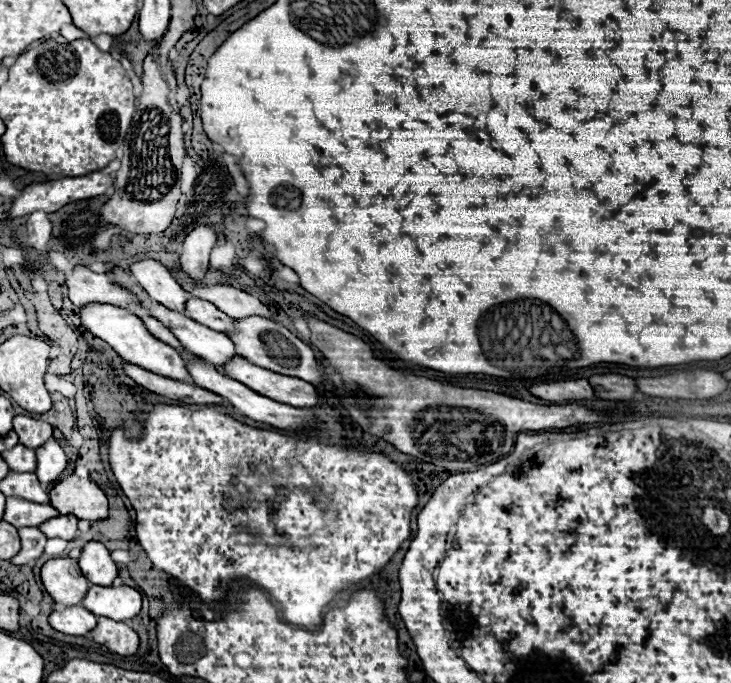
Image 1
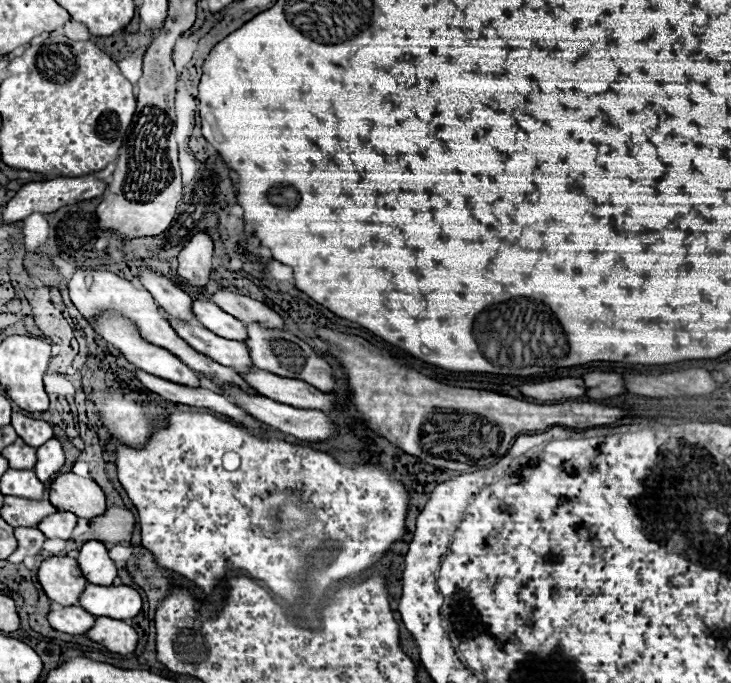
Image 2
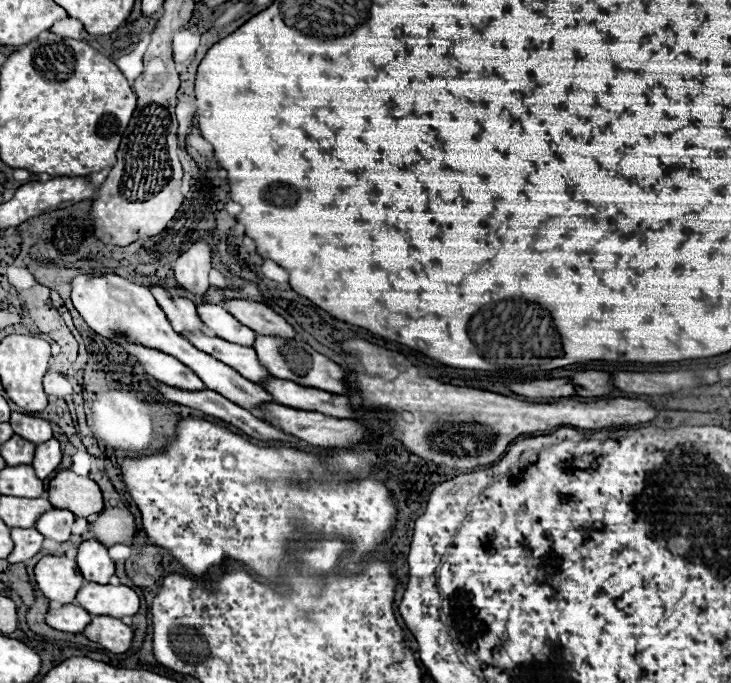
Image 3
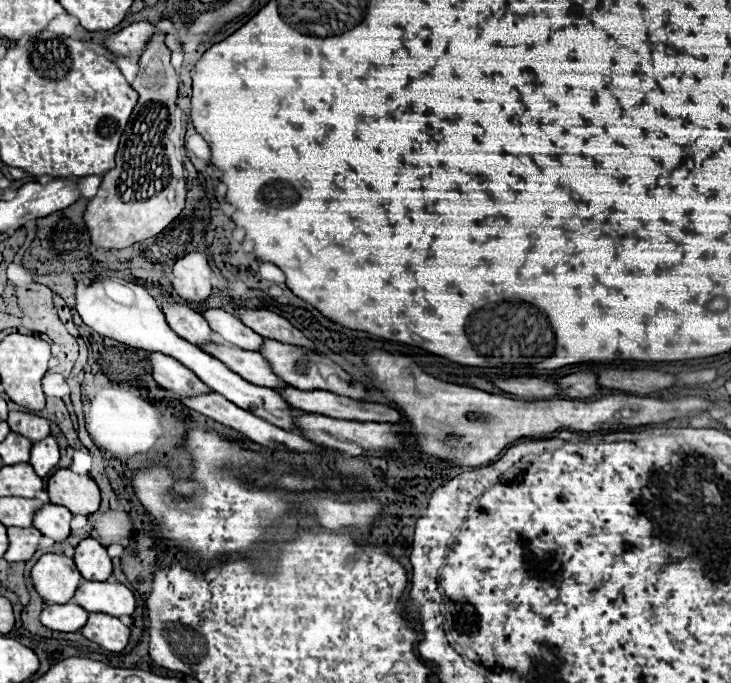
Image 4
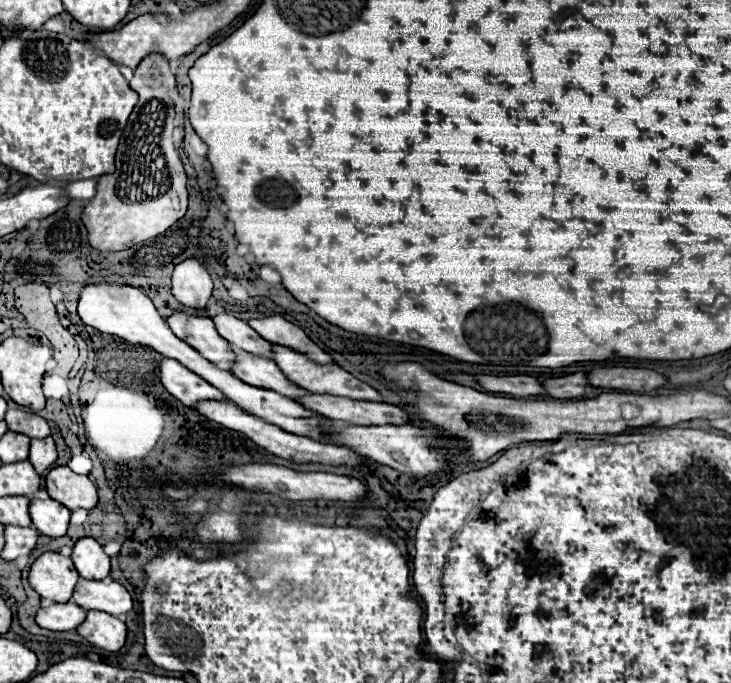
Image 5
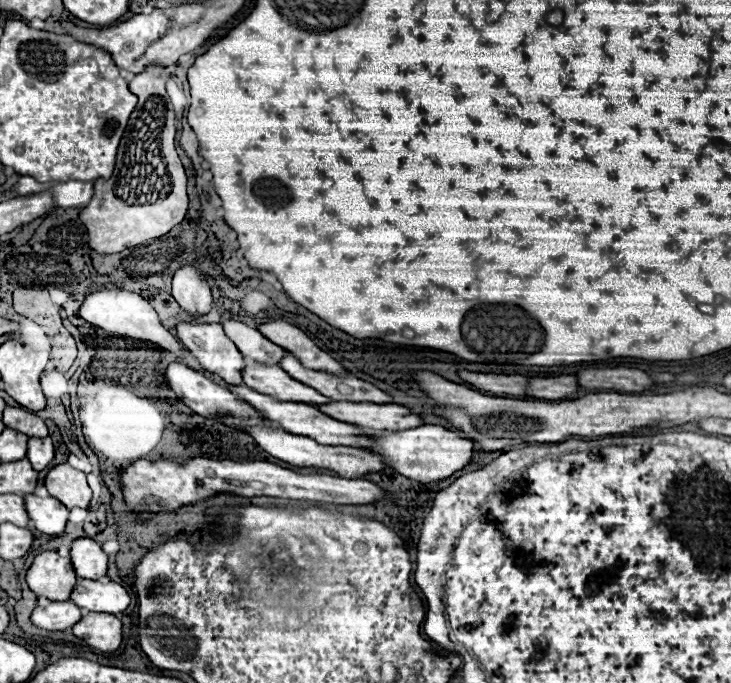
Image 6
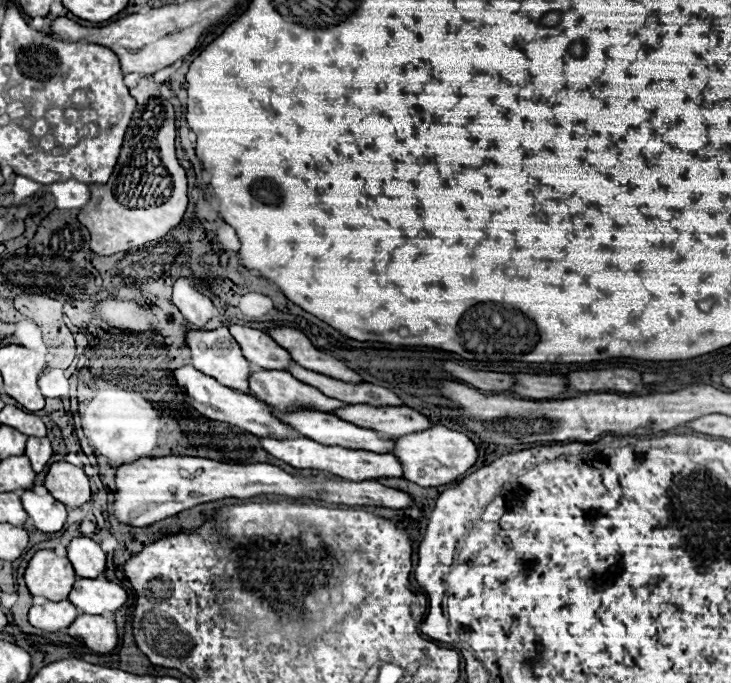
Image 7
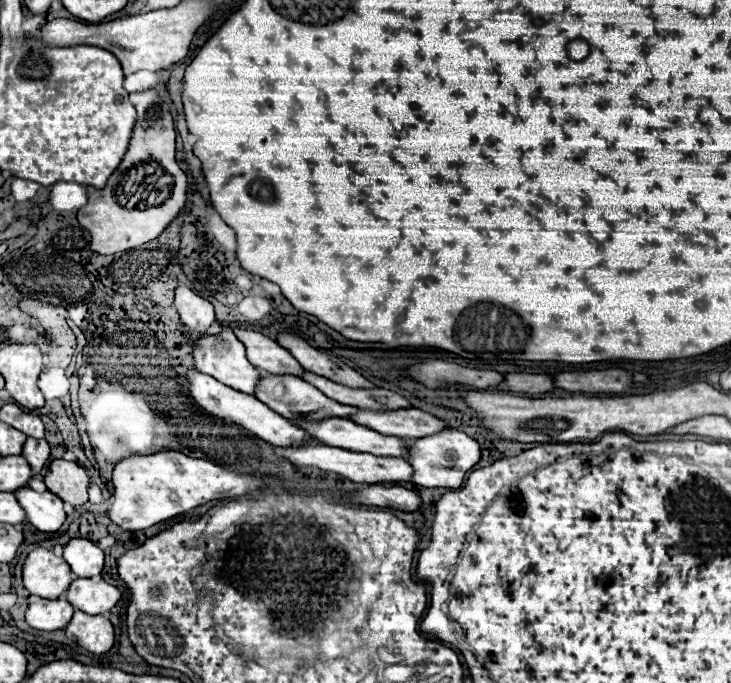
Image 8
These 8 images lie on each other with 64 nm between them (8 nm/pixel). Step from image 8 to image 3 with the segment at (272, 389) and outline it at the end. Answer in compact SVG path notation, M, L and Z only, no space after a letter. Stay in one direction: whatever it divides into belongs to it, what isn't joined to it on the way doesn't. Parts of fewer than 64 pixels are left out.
M182 332L182 334L196 348L200 348L202 352L208 352L210 356L214 356L216 360L228 364L230 368L234 368L236 372L240 372L244 378L248 378L252 382L262 382L270 376L268 372L264 372L264 368L260 366L258 358L256 358L254 348L250 348L250 346L232 344L232 342L220 340L216 336L208 336L204 332Z

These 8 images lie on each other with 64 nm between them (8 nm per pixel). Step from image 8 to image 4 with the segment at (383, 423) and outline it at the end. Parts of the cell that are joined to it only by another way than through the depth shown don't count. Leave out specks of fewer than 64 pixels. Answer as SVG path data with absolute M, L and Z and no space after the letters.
M284 386L280 396L288 400L298 410L316 412L332 416L338 420L356 420L356 422L400 422L400 412L382 404L358 402L346 396L338 396L326 390L298 390L294 386Z

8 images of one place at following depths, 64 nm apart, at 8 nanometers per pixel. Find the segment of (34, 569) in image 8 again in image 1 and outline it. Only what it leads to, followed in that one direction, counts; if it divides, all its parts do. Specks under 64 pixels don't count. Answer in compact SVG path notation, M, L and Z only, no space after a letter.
M54 558L42 566L40 572L46 592L56 604L76 606L84 600L90 582L82 576L78 562L72 558Z

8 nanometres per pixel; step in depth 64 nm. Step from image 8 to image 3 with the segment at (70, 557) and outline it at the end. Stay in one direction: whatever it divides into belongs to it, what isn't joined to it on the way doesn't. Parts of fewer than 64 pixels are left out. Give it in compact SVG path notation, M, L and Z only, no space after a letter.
M86 540L78 548L78 568L88 582L110 584L114 576L114 562L108 556L108 548L98 540Z

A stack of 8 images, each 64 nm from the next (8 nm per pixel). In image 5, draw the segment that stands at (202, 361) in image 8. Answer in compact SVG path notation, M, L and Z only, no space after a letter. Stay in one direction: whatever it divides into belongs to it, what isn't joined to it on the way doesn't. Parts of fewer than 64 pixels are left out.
M176 310L172 316L166 318L166 322L180 340L196 348L204 358L208 358L220 368L232 368L234 352L230 344L216 332L212 320L202 316L190 316L186 312Z

